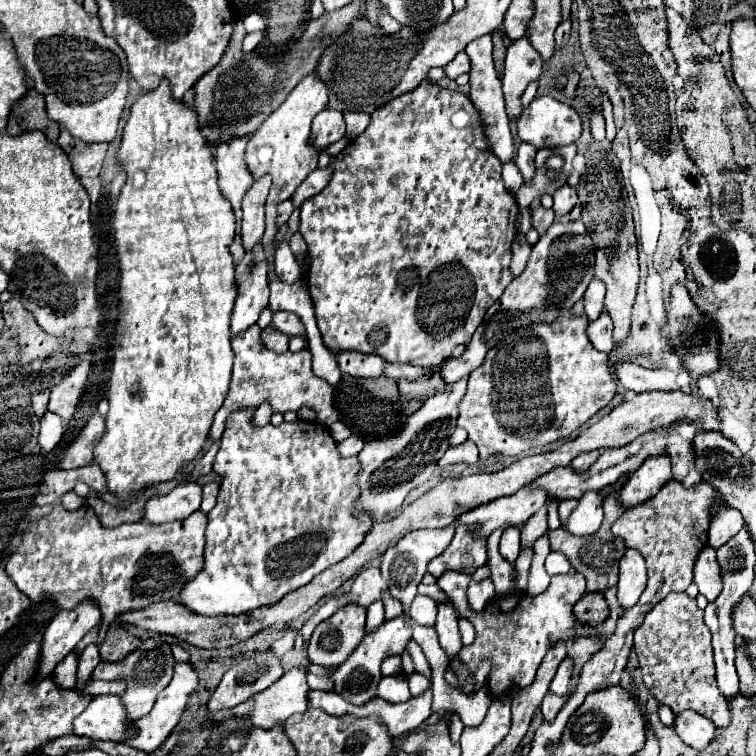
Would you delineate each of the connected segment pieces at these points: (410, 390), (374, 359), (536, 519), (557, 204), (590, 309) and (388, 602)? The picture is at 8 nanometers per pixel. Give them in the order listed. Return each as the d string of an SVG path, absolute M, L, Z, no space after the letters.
M431 376L431 378L425 378L425 380L415 380L415 382L409 382L409 380L399 380L399 392L403 396L403 400L409 400L409 398L421 398L421 400L427 400L431 398L433 394L439 394L441 390L445 390L445 382L441 382L441 376Z
M341 352L337 356L339 368L343 374L355 378L379 378L385 374L387 360L375 354L359 354L359 352Z
M547 506L533 514L533 518L529 518L521 526L521 540L525 540L523 548L533 548L535 540L541 538L545 532L547 532Z
M563 186L561 190L555 192L553 196L553 212L555 212L555 220L563 222L567 220L569 212L573 210L573 206L577 204L577 192L569 186Z
M597 278L591 280L591 284L585 290L583 296L583 306L585 306L585 314L589 320L595 320L601 310L603 310L603 296L605 296L605 284Z
M383 596L383 604L385 604L385 618L387 618L387 620L403 614L403 606L401 606L401 602L399 602L397 598Z

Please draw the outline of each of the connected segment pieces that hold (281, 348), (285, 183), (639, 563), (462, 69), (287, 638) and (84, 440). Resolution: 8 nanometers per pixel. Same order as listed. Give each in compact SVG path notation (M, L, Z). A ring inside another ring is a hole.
M267 326L265 330L261 330L261 340L263 340L263 344L265 344L269 350L273 350L273 352L277 352L277 354L283 354L283 352L287 350L287 344L289 344L289 338L287 338L285 334L277 332L277 330L271 328L271 326Z
M317 72L307 74L289 92L287 100L261 124L261 128L251 136L251 140L247 144L245 156L247 156L247 164L249 164L249 170L253 172L253 176L255 178L259 178L263 174L273 176L273 184L271 184L269 198L267 198L265 204L266 229L261 239L269 268L274 264L275 247L273 241L279 229L275 226L277 204L291 198L295 188L307 178L307 174L311 174L317 168L319 152L313 150L309 134L311 134L311 122L313 122L315 114L319 114L321 110L327 108L327 96L323 92L319 92L319 90L329 90L327 82Z
M629 548L625 552L625 558L621 558L619 566L619 584L617 584L617 598L619 604L629 610L633 604L637 604L641 592L645 590L647 574L645 574L645 560L639 550Z
M461 52L461 54L457 54L457 58L453 58L453 62L449 62L447 74L451 78L457 78L459 74L465 74L465 72L469 72L469 56L465 52Z
M293 630L293 632L287 632L283 638L279 638L277 642L273 642L269 650L273 650L273 654L277 654L277 658L283 658L283 656L285 656L285 654L287 654L287 652L293 648L297 634L299 634L297 630Z
M93 414L91 420L87 422L87 426L77 436L77 440L61 454L57 466L69 470L69 468L79 468L79 466L91 464L93 450L95 450L99 438L103 438L103 434L105 434L105 416Z

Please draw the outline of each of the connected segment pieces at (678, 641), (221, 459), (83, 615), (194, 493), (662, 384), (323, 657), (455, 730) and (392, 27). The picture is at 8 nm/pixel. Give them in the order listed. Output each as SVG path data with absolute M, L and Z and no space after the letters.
M679 592L657 602L657 606L653 606L653 610L645 616L645 622L635 630L633 650L639 658L643 684L657 702L669 706L675 714L695 710L709 718L715 726L729 724L727 698L717 690L715 682L711 634L703 622L703 610L693 598Z
M241 410L241 412L235 412L231 418L227 418L227 426L225 426L225 432L223 432L223 438L221 438L221 448L219 448L219 452L215 456L215 462L213 462L213 472L221 476L221 488L219 488L215 508L207 514L209 524L207 524L207 534L205 534L205 538L207 538L205 566L191 582L185 584L185 588L181 590L181 598L179 598L183 602L183 606L187 606L189 610L193 610L197 614L203 614L203 616L243 614L243 612L249 612L249 610L255 610L255 608L261 608L261 606L271 606L271 604L279 602L287 592L311 582L313 576L321 574L323 570L327 570L329 566L337 564L347 554L351 554L355 550L355 546L361 544L365 532L371 528L371 522L367 518L355 520L351 516L351 502L359 494L359 488L357 488L357 468L359 468L357 458L341 458L337 454L335 440L331 438L331 434L325 426L321 426L317 422L297 420L293 424L283 422L281 426L267 424L263 428L253 428L251 426L253 412L255 410Z
M79 602L73 610L59 610L59 614L49 622L41 646L39 674L51 674L55 666L77 646L77 642L95 626L101 624L101 610L97 604Z
M187 482L175 486L169 494L155 494L145 502L145 522L163 524L173 520L183 520L191 512L199 510L201 486L197 482Z
M613 362L615 378L627 390L647 392L647 390L677 390L677 374L671 370L645 370L639 364L627 362Z
M353 604L353 606L345 606L341 610L337 610L331 618L323 620L311 640L309 640L309 646L307 646L307 654L309 654L309 662L311 664L319 664L319 666L325 666L325 668L335 668L335 666L341 666L341 662L345 662L345 658L349 658L349 654L357 648L357 644L361 642L363 634L365 634L365 608L359 606L359 604Z
M447 712L447 718L451 720L451 728L449 728L450 737L453 742L459 742L461 732L463 732L463 722L459 720L459 716L455 712Z
M383 8L383 12L381 12L381 18L379 18L379 24L381 24L381 28L389 34L389 32L397 32L397 30L401 30L401 24L395 20L395 18L391 18L389 14L387 14L387 10Z

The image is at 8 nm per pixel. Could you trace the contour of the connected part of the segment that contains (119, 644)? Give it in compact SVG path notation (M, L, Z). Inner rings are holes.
M113 626L113 628L107 630L107 636L105 636L103 644L99 646L101 660L105 660L105 662L119 662L127 654L131 654L139 644L141 644L141 640L131 636L125 628Z

